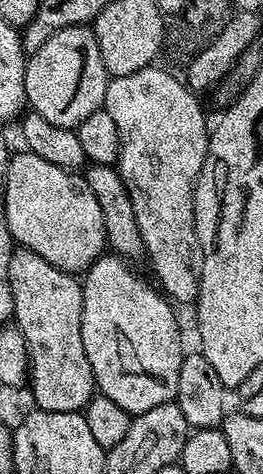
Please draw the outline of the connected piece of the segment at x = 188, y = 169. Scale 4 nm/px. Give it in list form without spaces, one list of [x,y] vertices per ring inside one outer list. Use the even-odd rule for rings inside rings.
[[[151,66],[148,68],[141,68],[136,70],[136,74],[124,74],[123,76],[116,76],[107,79],[106,93],[104,94],[104,102],[102,107],[105,108],[106,113],[115,120],[116,130],[120,130],[120,154],[118,155],[117,170],[122,175],[122,179],[126,181],[126,189],[128,190],[128,198],[132,198],[132,208],[136,215],[136,224],[140,231],[140,238],[145,252],[146,258],[149,258],[152,270],[158,278],[157,283],[163,290],[163,293],[175,303],[179,305],[195,303],[198,297],[198,278],[199,271],[194,259],[190,258],[192,248],[200,246],[198,235],[195,232],[195,206],[194,206],[194,185],[197,181],[198,175],[202,172],[202,167],[206,161],[206,151],[208,150],[208,142],[210,141],[210,132],[208,131],[208,124],[206,128],[206,116],[202,113],[202,104],[197,95],[191,92],[186,87],[181,79],[178,80],[170,72],[165,72],[164,69],[158,68],[159,66]]]

